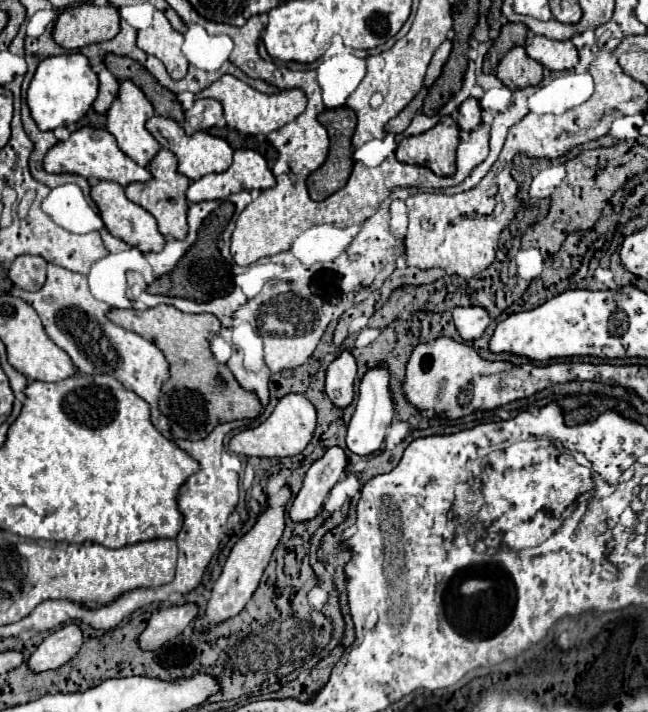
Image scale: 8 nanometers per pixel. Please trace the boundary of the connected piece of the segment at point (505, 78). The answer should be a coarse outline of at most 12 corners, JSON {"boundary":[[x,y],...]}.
{"boundary":[[515,46],[495,74],[509,90],[537,86],[543,66]]}

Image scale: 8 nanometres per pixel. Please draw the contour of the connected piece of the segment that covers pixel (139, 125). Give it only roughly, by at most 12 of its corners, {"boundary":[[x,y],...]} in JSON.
{"boundary":[[131,80],[121,82],[107,130],[139,166],[159,152],[145,122],[151,102]]}

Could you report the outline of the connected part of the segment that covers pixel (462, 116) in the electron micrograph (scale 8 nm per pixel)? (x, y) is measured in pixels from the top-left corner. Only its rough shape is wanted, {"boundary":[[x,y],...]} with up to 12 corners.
{"boundary":[[467,98],[457,112],[461,130],[471,132],[481,122],[481,106]]}

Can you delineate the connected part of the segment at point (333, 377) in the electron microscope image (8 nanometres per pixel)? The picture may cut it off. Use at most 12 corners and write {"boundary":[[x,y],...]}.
{"boundary":[[349,350],[327,368],[327,396],[341,410],[353,400],[357,366]]}

